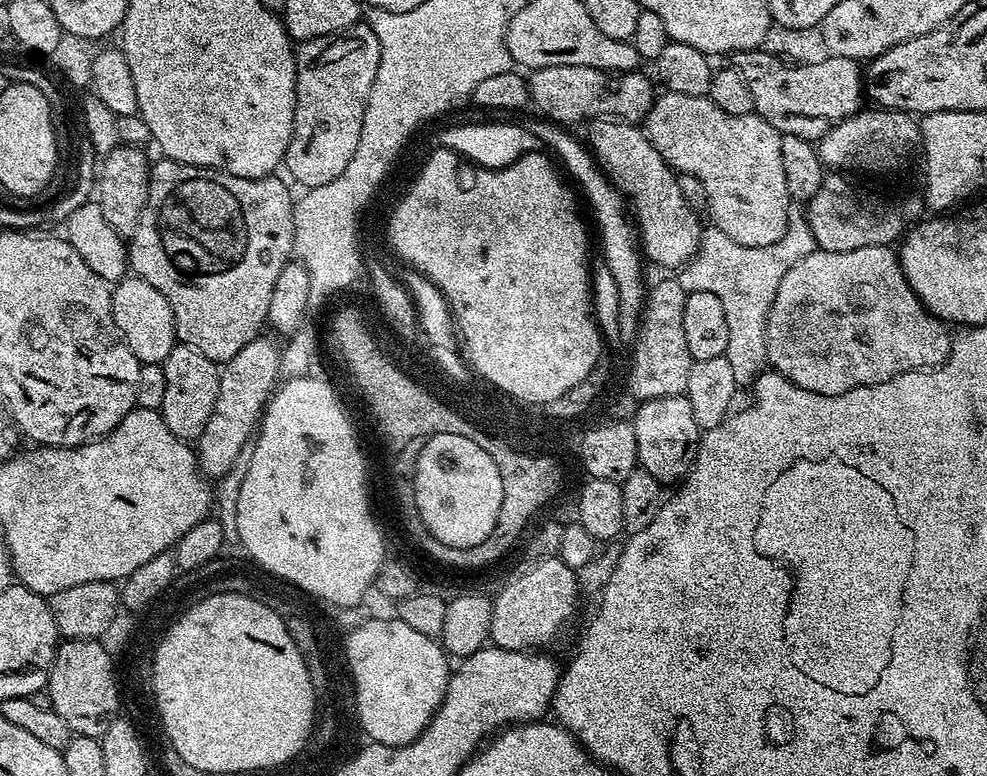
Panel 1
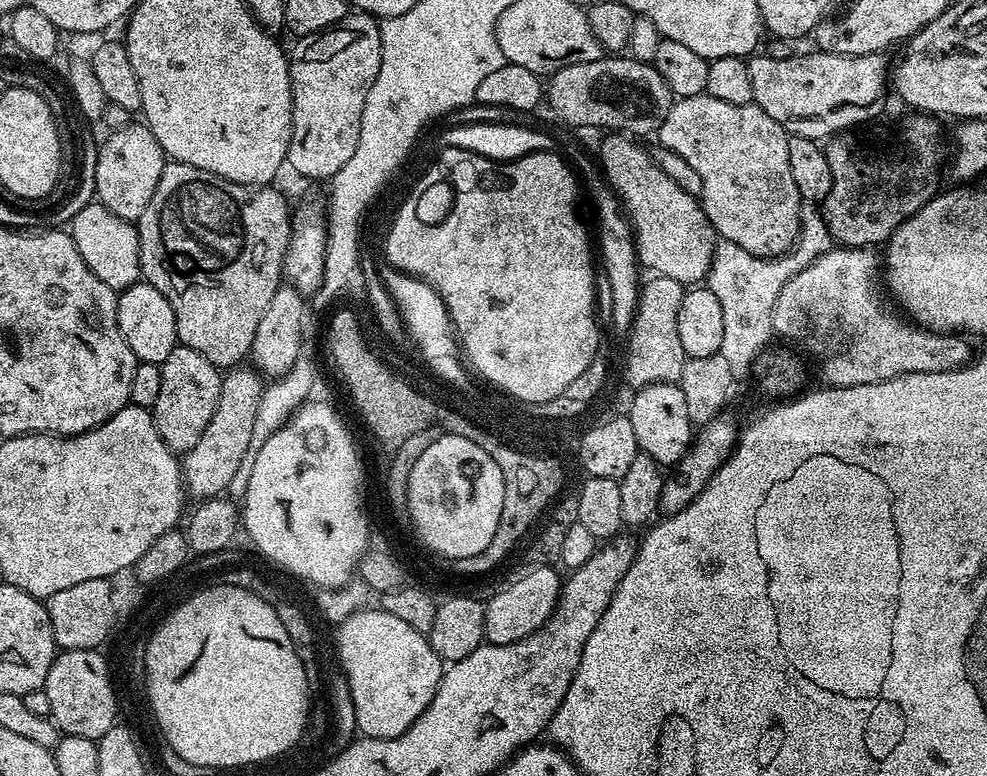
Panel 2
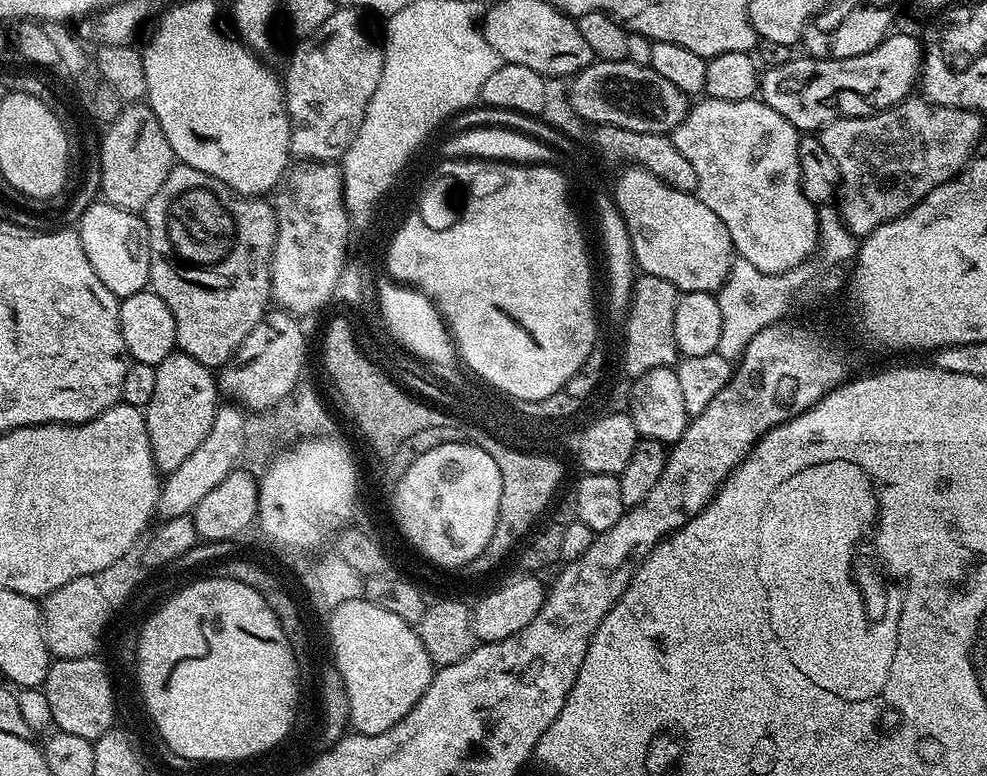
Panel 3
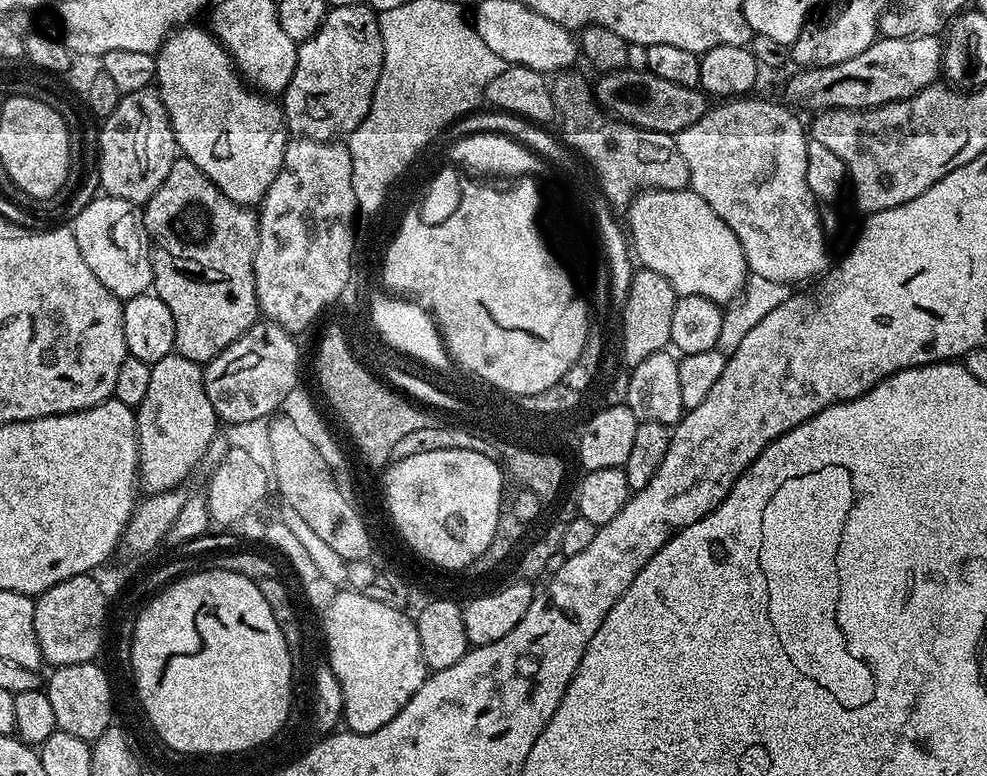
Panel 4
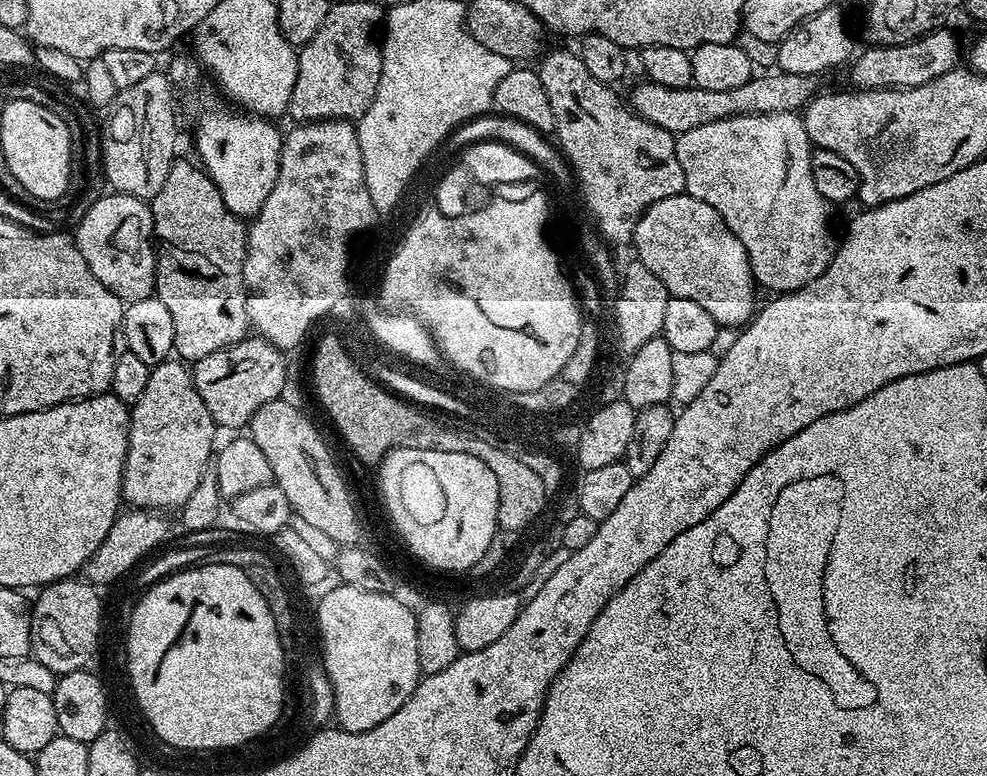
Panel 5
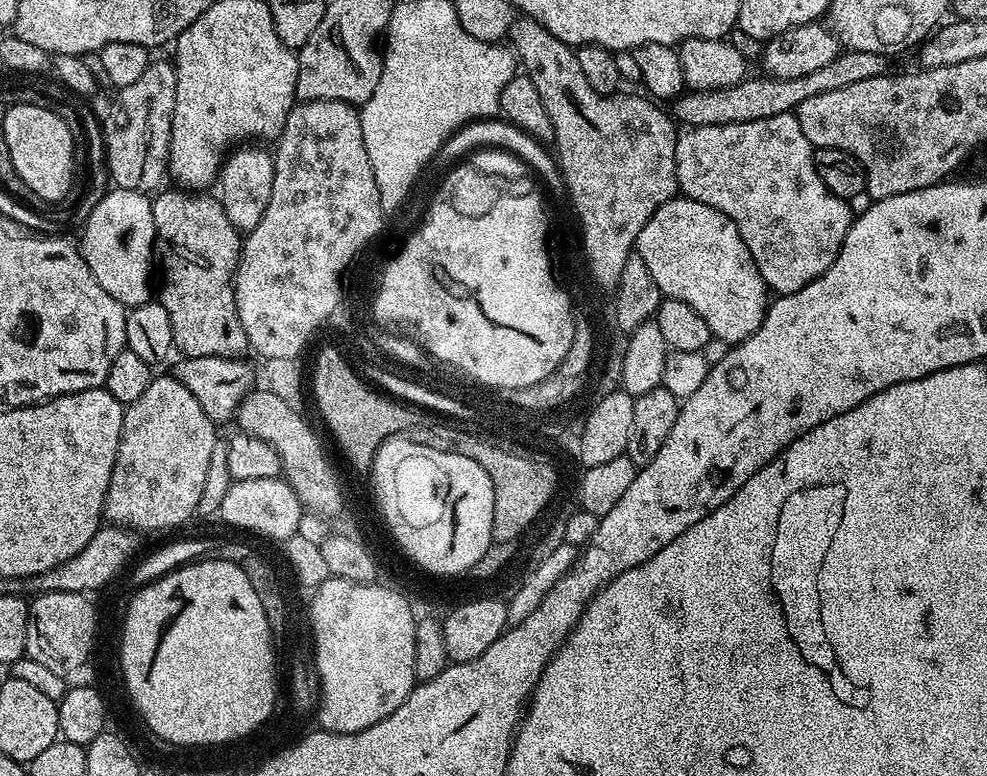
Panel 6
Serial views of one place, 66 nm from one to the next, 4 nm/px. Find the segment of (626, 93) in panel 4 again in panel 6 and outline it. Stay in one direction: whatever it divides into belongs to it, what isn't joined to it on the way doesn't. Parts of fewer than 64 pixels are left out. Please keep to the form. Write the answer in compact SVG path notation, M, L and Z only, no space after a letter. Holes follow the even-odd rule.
M844 50L834 58L834 62L826 62L826 66L810 70L810 74L802 74L802 78L780 80L777 76L759 74L753 80L745 78L722 90L685 91L675 97L670 112L681 125L684 123L688 128L758 122L762 118L774 118L778 114L795 113L796 108L802 106L806 98L814 98L814 94L826 94L826 90L842 90L842 86L851 86L853 82L866 82L866 78L883 76L889 71L888 64L890 60L886 56Z

